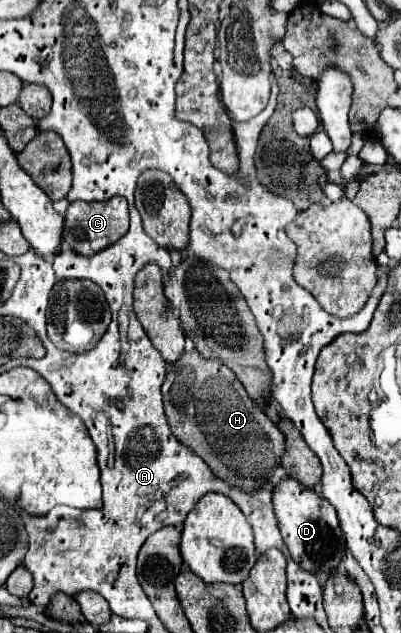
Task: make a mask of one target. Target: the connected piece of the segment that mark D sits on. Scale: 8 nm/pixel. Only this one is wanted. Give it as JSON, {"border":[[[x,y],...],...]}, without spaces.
{"border":[[[285,477],[273,487],[273,511],[283,541],[295,563],[315,575],[327,577],[339,565],[341,553],[345,551],[345,539],[339,527],[335,507],[313,489],[301,485],[291,477]]]}

